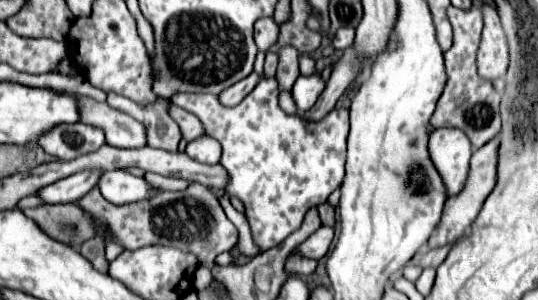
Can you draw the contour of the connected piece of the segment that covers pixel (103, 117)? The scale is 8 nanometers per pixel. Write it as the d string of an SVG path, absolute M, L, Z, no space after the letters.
M80 97L80 101L84 101L84 121L100 127L108 145L122 149L138 149L148 145L146 127L140 121L118 109L112 109L108 103L98 103L88 97Z

